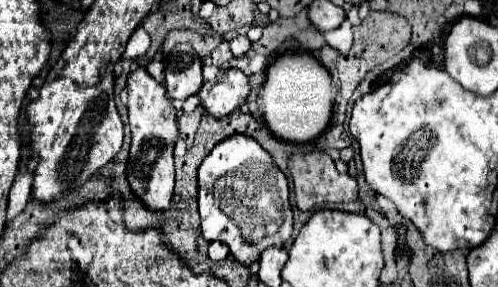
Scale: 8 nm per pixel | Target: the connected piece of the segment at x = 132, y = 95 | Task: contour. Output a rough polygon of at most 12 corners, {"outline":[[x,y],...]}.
{"outline":[[146,68],[128,74],[128,182],[150,210],[174,190],[178,120]]}

